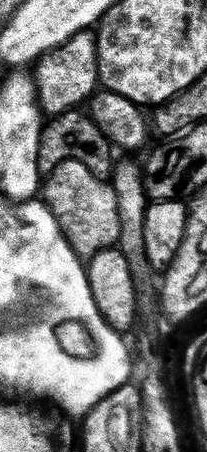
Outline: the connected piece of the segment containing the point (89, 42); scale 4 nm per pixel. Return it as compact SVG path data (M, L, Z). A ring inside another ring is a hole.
M84 32L73 36L64 46L57 47L42 57L38 63L39 71L34 71L35 88L40 111L48 119L60 118L80 109L91 95L100 89L99 81L99 43L96 35Z

